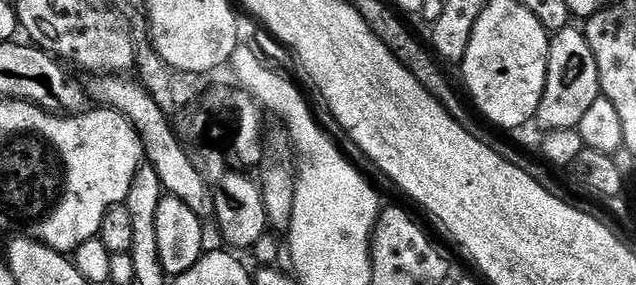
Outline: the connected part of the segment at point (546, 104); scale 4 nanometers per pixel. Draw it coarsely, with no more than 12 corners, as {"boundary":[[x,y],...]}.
{"boundary":[[584,30],[552,32],[535,123],[575,129],[602,98]]}

